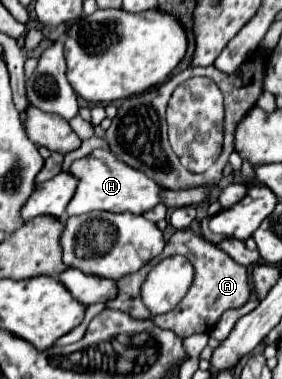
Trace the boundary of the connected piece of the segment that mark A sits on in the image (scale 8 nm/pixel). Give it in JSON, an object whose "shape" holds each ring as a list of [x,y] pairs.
{"shape":[[[190,229],[176,231],[156,261],[160,261],[162,257],[170,257],[170,255],[182,255],[194,265],[194,281],[190,285],[190,293],[186,293],[178,309],[172,309],[170,313],[164,313],[162,317],[152,317],[158,327],[170,329],[180,337],[210,331],[226,309],[240,307],[248,301],[248,295],[250,295],[248,269],[244,265],[234,263],[218,245],[206,241],[200,233],[194,233]]]}

